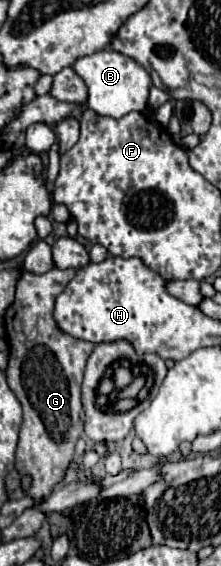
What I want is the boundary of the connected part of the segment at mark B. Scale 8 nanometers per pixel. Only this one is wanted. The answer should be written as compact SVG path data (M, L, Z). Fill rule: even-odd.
M100 50L100 52L94 52L90 56L78 58L78 62L72 68L86 82L88 108L92 108L100 116L122 118L132 110L134 112L146 110L152 80L148 76L148 72L132 58L126 58L124 54L118 54L114 50Z

